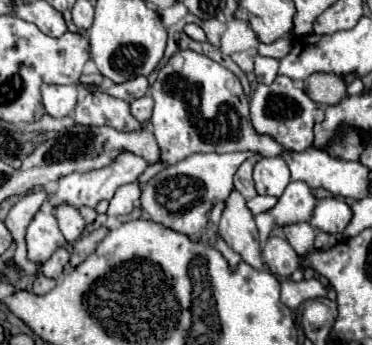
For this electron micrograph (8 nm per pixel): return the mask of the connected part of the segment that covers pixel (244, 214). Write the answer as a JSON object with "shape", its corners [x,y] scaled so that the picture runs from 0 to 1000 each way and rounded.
{"shape":[[[624,551],[624,562],[608,574],[608,603],[597,614],[586,667],[656,759],[694,783],[710,777],[683,620],[667,609],[661,574],[640,551]]]}

